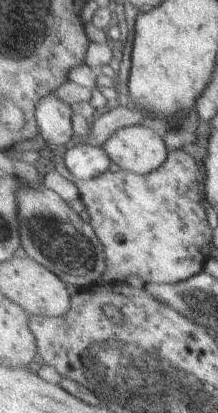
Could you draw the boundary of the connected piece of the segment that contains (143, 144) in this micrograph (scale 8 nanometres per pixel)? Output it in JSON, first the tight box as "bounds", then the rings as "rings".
{"bounds":[103,125,168,175],"rings":[[[143,125],[118,130],[103,148],[112,162],[122,170],[140,175],[156,171],[168,159],[163,138],[155,130]]]}

